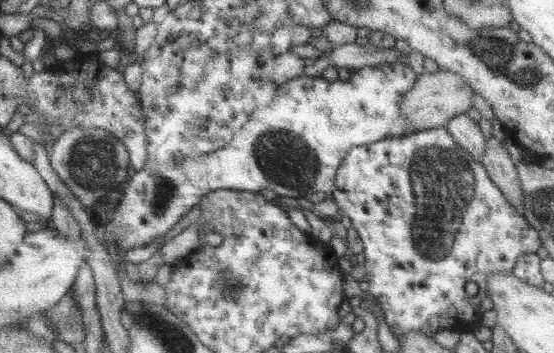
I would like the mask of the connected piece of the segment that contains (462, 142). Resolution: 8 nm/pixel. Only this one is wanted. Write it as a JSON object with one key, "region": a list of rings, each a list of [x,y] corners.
{"region":[[[466,113],[456,114],[446,124],[445,129],[456,144],[468,151],[476,161],[482,159],[485,149],[485,139],[477,123]]]}

